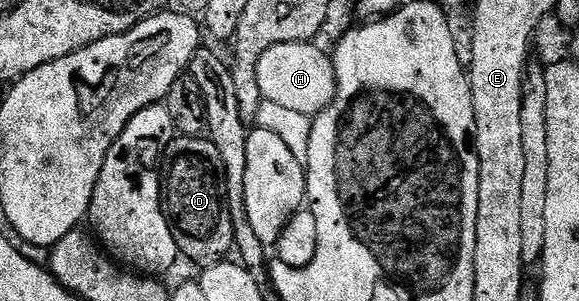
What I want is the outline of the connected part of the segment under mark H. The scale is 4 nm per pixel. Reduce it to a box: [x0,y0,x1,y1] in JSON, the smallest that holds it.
[256,42,336,117]

